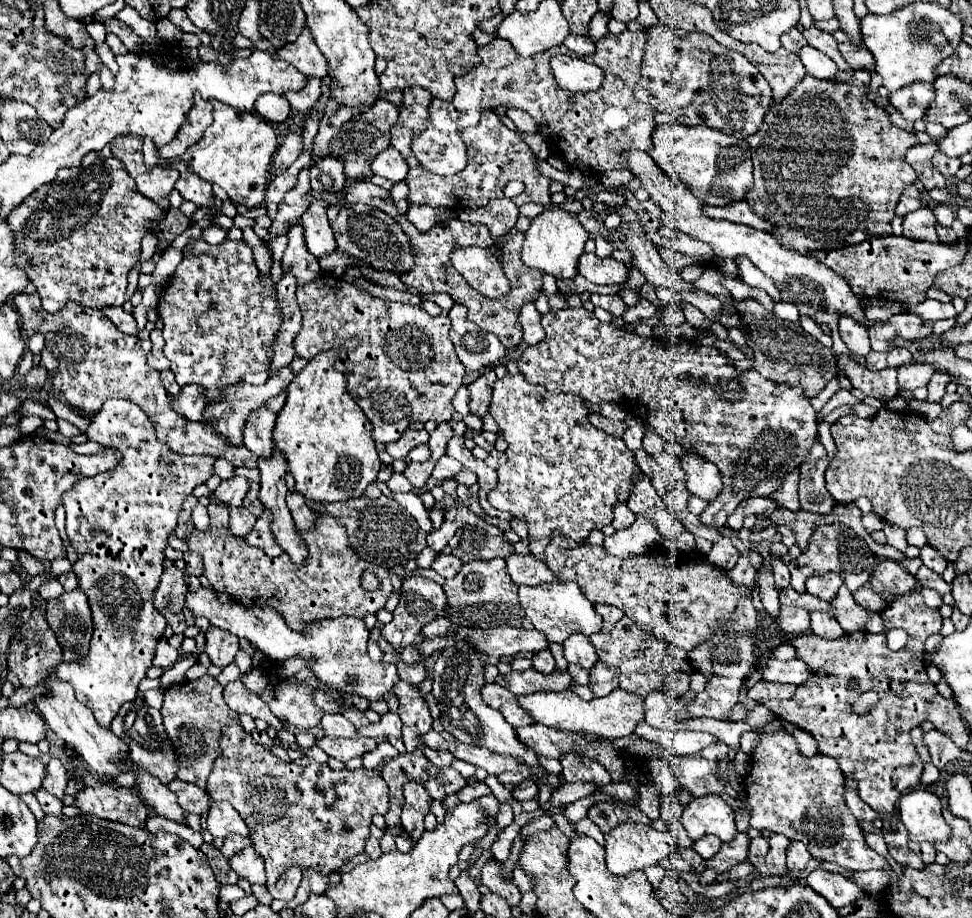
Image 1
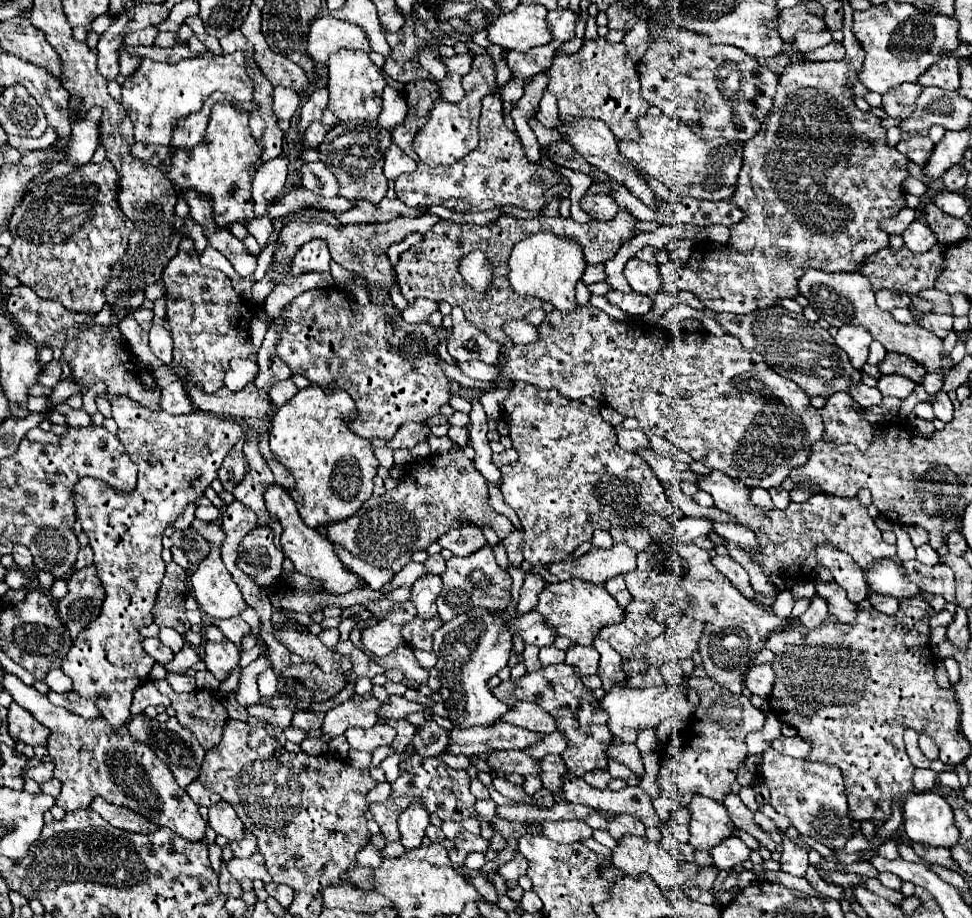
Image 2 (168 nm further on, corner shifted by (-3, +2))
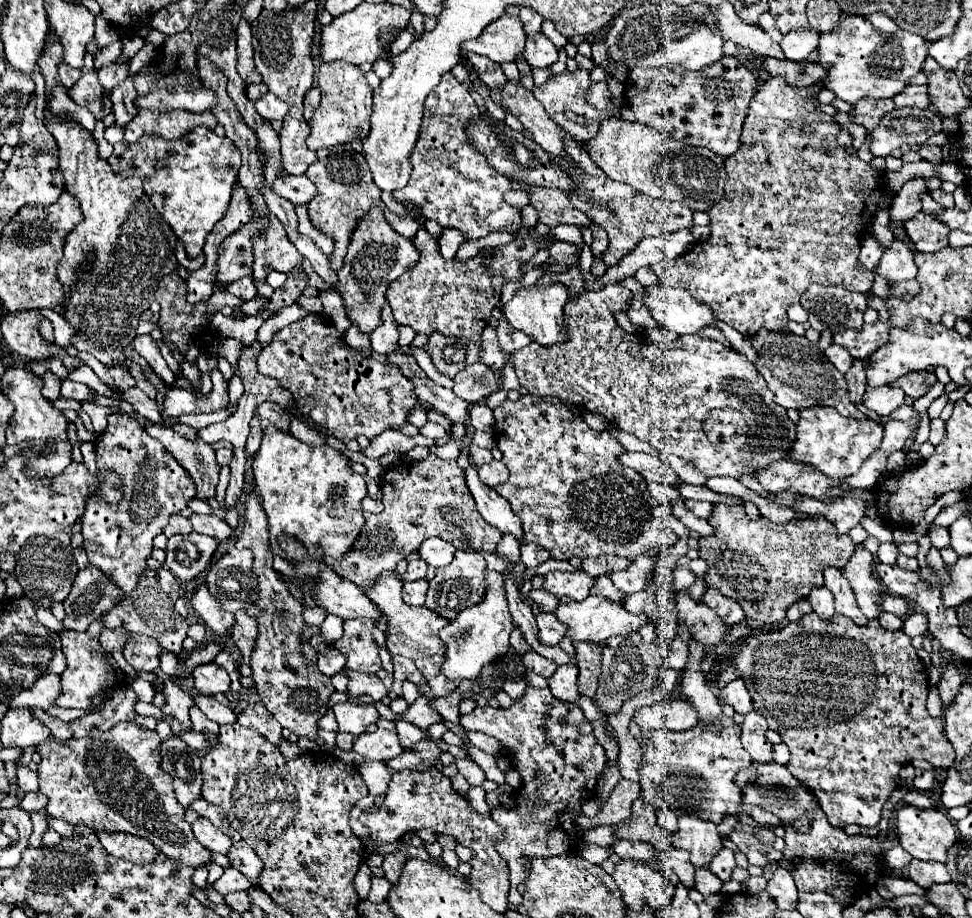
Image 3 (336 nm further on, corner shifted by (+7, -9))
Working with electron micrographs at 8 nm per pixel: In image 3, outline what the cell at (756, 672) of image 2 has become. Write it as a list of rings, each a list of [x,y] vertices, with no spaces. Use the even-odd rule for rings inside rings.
[[[741,678],[729,682],[725,688],[721,688],[719,698],[721,698],[725,704],[733,706],[735,712],[739,712],[739,714],[749,714],[749,712],[753,712],[753,702],[751,702],[749,690],[747,690],[747,686],[745,686],[745,680],[741,680]]]

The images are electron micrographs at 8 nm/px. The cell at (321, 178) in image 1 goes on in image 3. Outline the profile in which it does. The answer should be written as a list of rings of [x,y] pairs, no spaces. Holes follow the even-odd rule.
[[[279,174],[273,184],[271,190],[281,196],[287,198],[293,204],[307,204],[315,198],[315,184],[305,176],[287,176],[287,174]]]

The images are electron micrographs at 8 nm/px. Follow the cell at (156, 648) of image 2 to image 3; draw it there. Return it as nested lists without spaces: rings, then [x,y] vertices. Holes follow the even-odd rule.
[[[129,634],[127,640],[129,642],[123,646],[123,656],[135,670],[153,672],[159,668],[161,646],[155,642],[155,638],[149,638],[145,634]]]

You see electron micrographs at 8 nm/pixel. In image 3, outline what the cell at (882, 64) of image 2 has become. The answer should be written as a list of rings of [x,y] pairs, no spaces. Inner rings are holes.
[[[845,16],[835,30],[821,34],[817,52],[819,52],[819,58],[815,62],[827,70],[827,76],[823,80],[823,88],[831,90],[839,100],[855,104],[857,100],[861,100],[865,96],[893,98],[895,94],[899,94],[905,86],[905,80],[915,76],[921,70],[921,64],[927,58],[927,42],[921,36],[909,34],[905,30],[897,30],[893,36],[881,36],[881,32],[867,18]]]

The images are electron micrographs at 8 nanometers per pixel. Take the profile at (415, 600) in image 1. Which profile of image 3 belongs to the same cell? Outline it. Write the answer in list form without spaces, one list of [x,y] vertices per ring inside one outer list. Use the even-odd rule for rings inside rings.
[[[417,580],[417,582],[405,582],[403,584],[403,600],[411,606],[423,606],[425,604],[425,594],[427,594],[427,580]]]

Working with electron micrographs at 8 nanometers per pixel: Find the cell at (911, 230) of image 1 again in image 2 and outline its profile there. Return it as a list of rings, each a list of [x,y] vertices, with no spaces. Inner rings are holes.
[[[915,221],[907,227],[907,231],[903,231],[903,239],[905,239],[905,247],[915,251],[915,253],[923,253],[927,251],[931,245],[937,243],[935,233],[923,223],[923,221]]]

